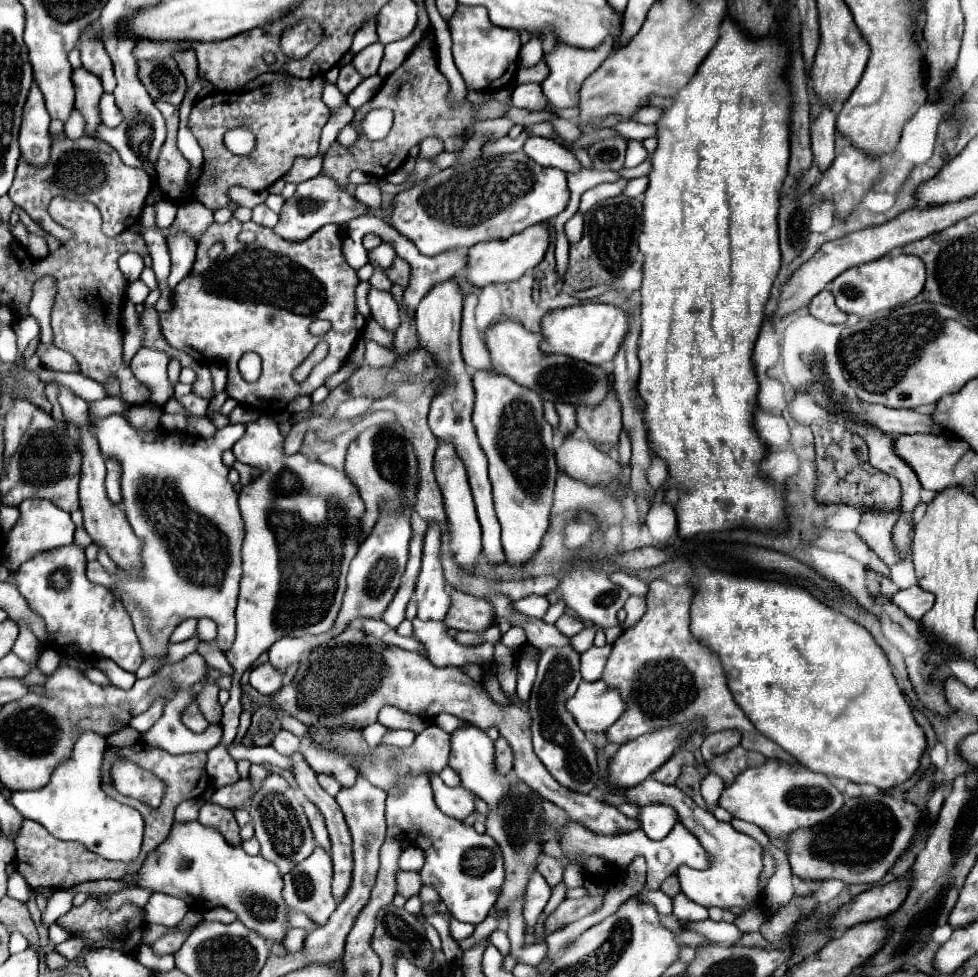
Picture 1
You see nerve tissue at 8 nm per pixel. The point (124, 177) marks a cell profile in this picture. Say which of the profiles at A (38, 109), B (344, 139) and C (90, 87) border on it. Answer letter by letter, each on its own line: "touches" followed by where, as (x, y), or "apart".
A: touches (42, 164)
B: apart
C: touches (91, 136)

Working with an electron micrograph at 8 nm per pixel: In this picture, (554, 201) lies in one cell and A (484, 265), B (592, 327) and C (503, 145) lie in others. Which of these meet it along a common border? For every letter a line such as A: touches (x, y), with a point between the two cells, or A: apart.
A: touches (527, 227)
B: apart
C: touches (502, 153)

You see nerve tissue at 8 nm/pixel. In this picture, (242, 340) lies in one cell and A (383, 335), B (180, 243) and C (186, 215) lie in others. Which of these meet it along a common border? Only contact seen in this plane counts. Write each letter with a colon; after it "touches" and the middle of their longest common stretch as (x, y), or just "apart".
A: touches (363, 328)
B: touches (191, 269)
C: touches (204, 232)

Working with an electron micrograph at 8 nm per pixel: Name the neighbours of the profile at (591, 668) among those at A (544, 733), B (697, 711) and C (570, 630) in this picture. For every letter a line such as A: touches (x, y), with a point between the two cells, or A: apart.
A: touches (579, 668)
B: touches (606, 662)
C: apart

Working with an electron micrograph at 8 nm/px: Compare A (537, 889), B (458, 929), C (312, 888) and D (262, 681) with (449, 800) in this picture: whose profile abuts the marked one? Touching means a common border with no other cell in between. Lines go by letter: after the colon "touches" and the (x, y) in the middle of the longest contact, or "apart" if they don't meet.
A: apart
B: apart
C: apart
D: apart

